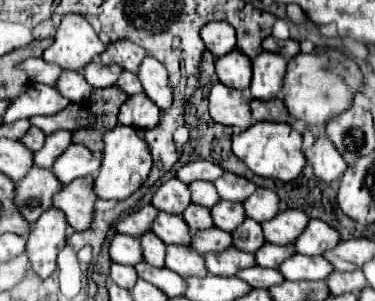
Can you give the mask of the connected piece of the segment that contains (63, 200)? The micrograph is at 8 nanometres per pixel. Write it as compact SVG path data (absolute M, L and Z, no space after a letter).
M82 177L64 185L54 195L54 207L64 211L68 225L72 225L76 231L86 231L92 223L96 199L98 197L92 189L92 177Z

